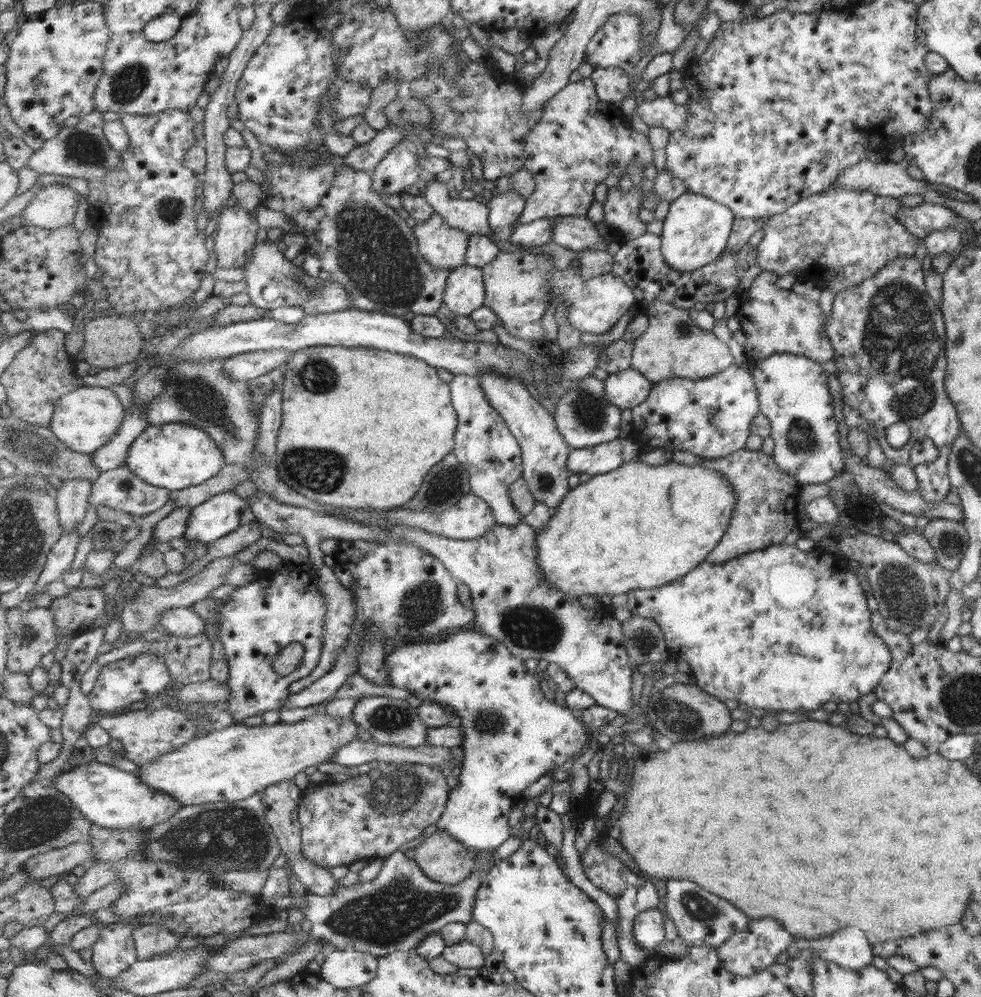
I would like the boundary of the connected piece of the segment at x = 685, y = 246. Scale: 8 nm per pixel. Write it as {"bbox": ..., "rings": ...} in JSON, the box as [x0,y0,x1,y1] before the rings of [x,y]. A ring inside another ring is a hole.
{"bbox":[662,190,733,272],"rings":[[[688,190],[670,204],[663,220],[662,251],[667,264],[681,272],[693,272],[714,262],[726,245],[733,224],[730,208]]]}

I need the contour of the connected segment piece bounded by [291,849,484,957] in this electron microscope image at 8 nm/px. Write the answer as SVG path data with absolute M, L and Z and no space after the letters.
M400 849L386 857L383 868L375 880L364 884L346 887L338 884L331 896L307 893L305 897L294 897L291 904L298 907L312 923L310 936L331 942L334 948L343 951L369 952L377 957L387 956L397 951L416 949L418 944L431 933L440 930L451 922L468 923L473 921L473 909L477 893L483 879L483 872L472 872L465 880L454 885L441 884L429 878L413 858L407 858Z

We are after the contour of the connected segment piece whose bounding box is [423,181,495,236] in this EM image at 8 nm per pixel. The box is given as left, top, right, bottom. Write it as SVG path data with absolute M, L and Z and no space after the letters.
M435 181L424 187L423 195L427 202L453 228L464 230L470 235L495 233L490 225L490 208L479 197L452 198L447 183Z

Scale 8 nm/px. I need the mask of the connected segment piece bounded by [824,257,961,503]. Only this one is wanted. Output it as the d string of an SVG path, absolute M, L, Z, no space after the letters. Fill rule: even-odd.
M914 257L901 258L885 263L871 277L859 286L845 287L836 292L832 301L831 314L826 318L825 334L833 349L834 375L840 384L842 396L842 425L859 428L867 433L868 424L874 424L874 438L879 443L888 465L907 465L908 449L914 442L929 438L937 449L933 462L917 464L912 467L917 479L916 492L927 503L939 503L951 492L947 476L947 459L954 440L958 438L959 420L947 394L943 392L945 358L943 358L943 324L940 310L933 306L932 300L924 289L920 264ZM895 422L904 422L909 429L907 442L893 448L885 441L885 429Z

